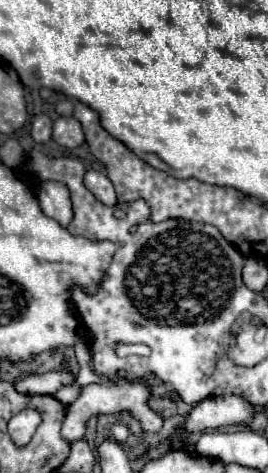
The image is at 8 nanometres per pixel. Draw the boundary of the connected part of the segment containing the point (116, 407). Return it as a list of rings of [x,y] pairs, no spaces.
[[[119,377],[119,379],[105,379],[101,383],[91,383],[87,387],[81,389],[81,395],[67,407],[67,417],[63,421],[61,433],[63,439],[67,443],[75,443],[79,439],[85,437],[85,429],[87,429],[87,421],[91,417],[99,417],[99,415],[119,415],[119,413],[127,413],[131,417],[135,417],[143,431],[155,435],[161,431],[163,427],[163,419],[149,407],[149,399],[151,399],[151,385],[147,381],[147,377]]]

